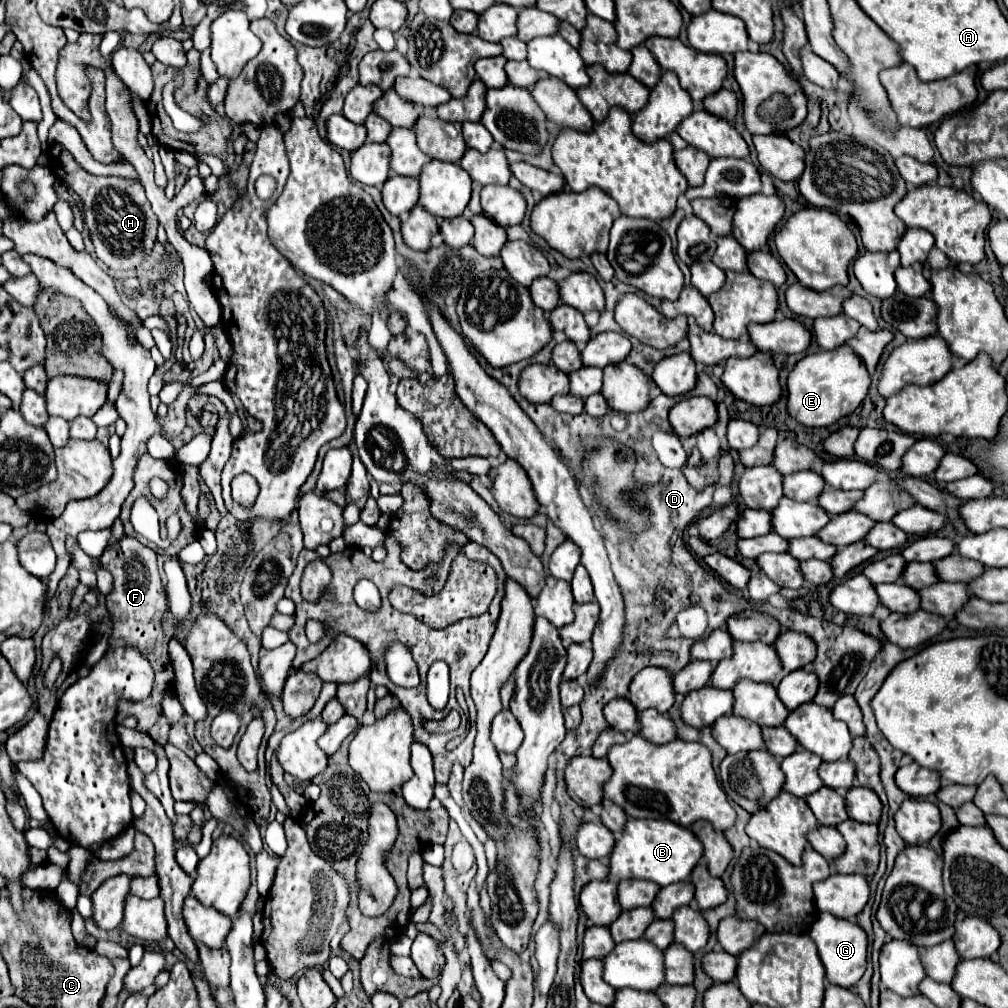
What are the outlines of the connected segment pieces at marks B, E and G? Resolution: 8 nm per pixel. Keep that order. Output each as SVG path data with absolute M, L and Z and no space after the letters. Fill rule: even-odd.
M628 819L622 835L614 843L608 867L610 875L618 879L646 879L664 887L688 879L700 857L702 843L690 829L666 819Z
M848 345L832 351L818 351L802 357L790 371L786 409L788 415L804 427L828 427L840 417L850 415L866 397L868 387L870 375L860 357Z
M820 913L818 921L810 929L810 937L818 947L818 955L826 969L826 979L832 985L840 985L846 989L854 987L866 971L866 951L868 951L866 933L858 925L854 925L846 919L838 919L830 913Z

